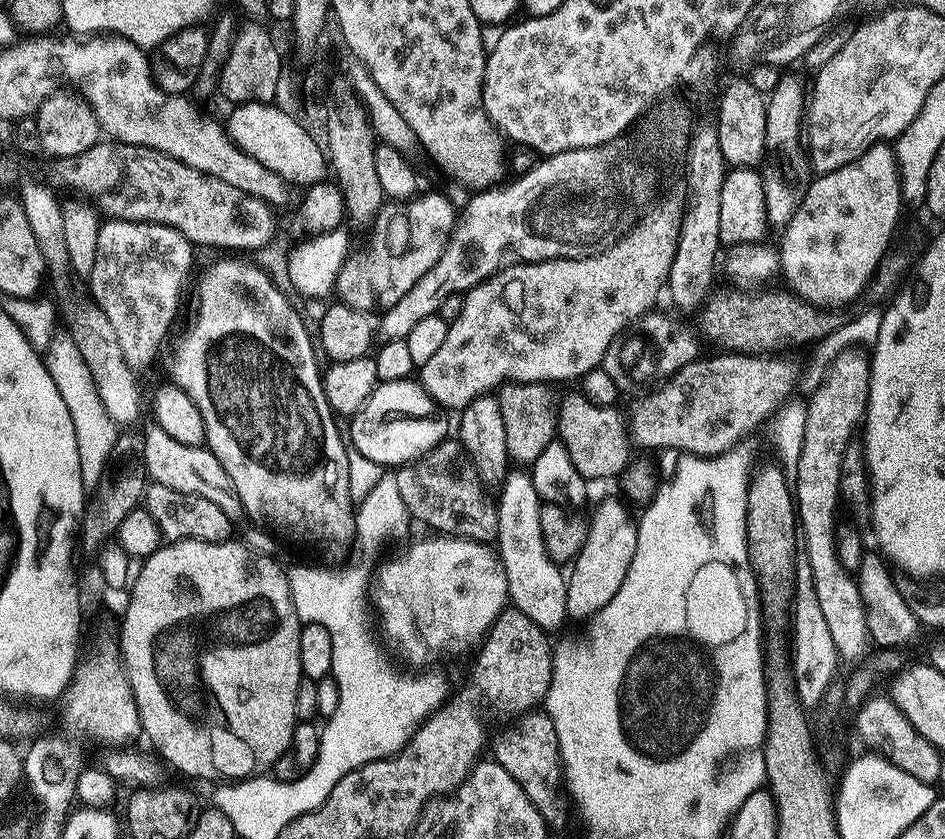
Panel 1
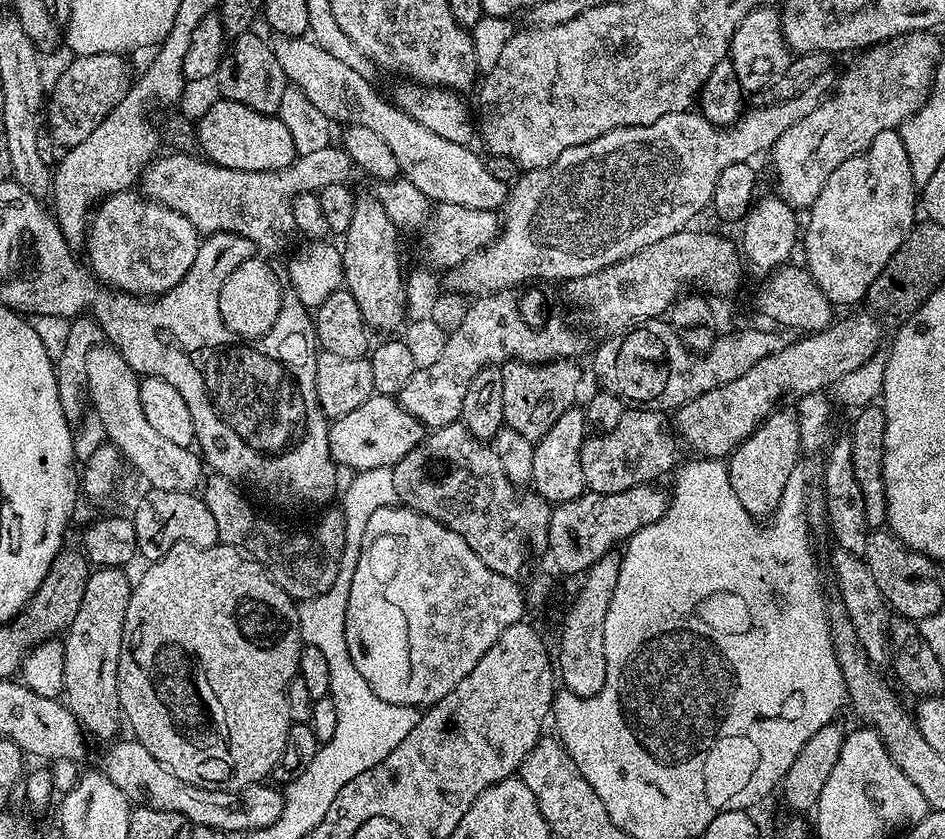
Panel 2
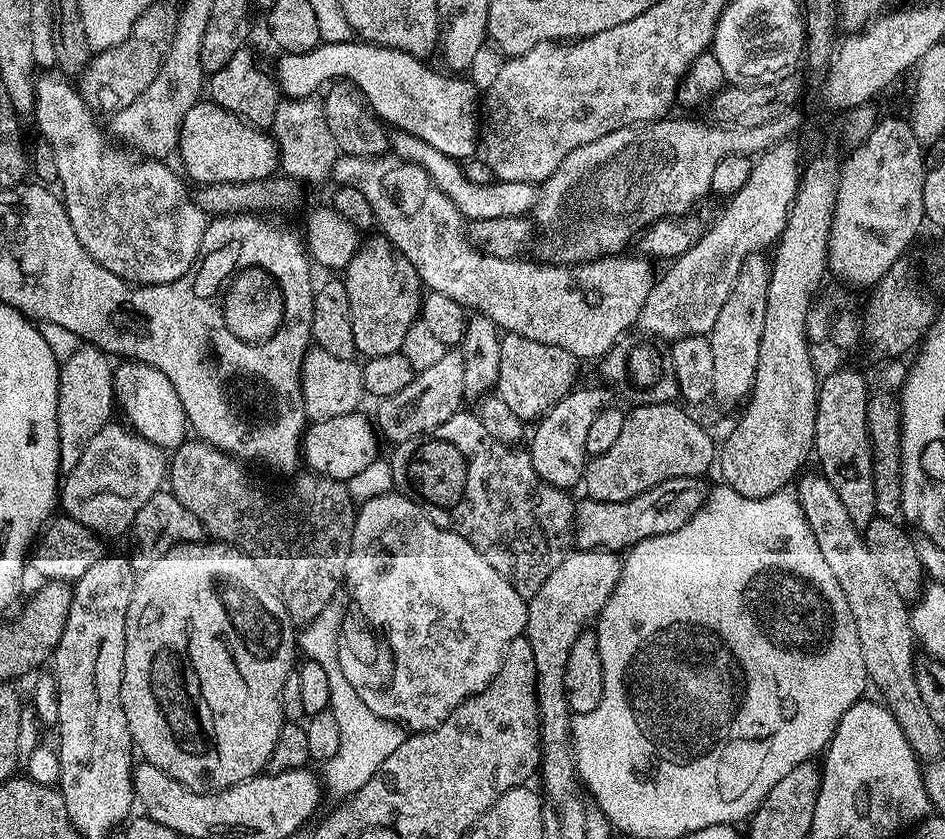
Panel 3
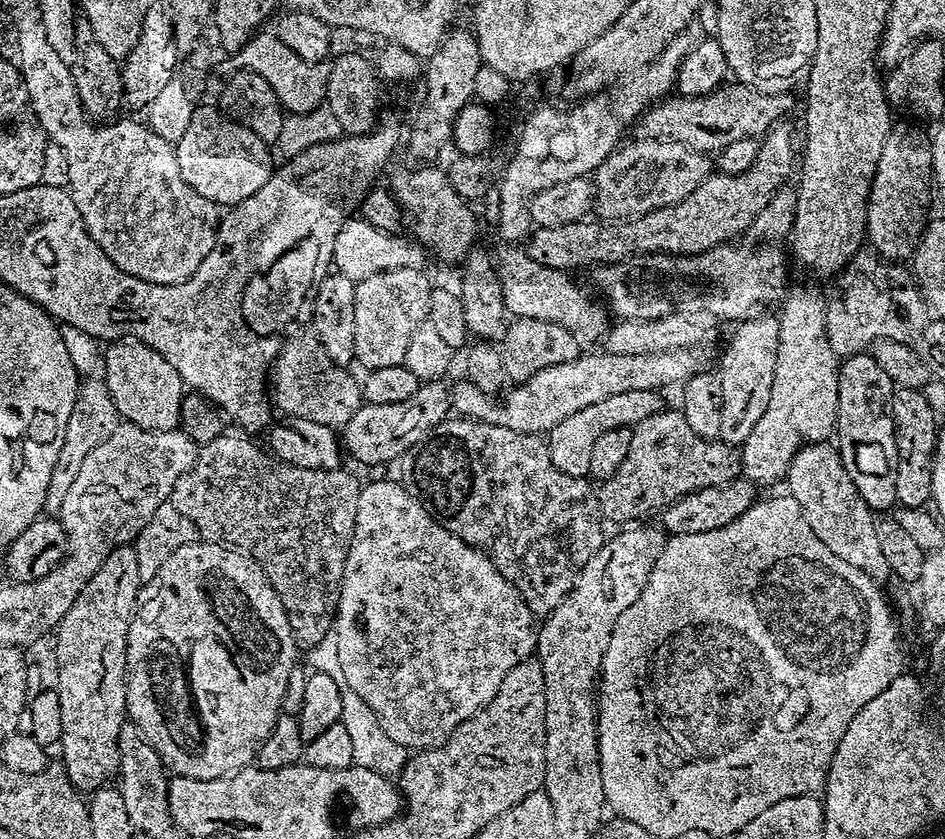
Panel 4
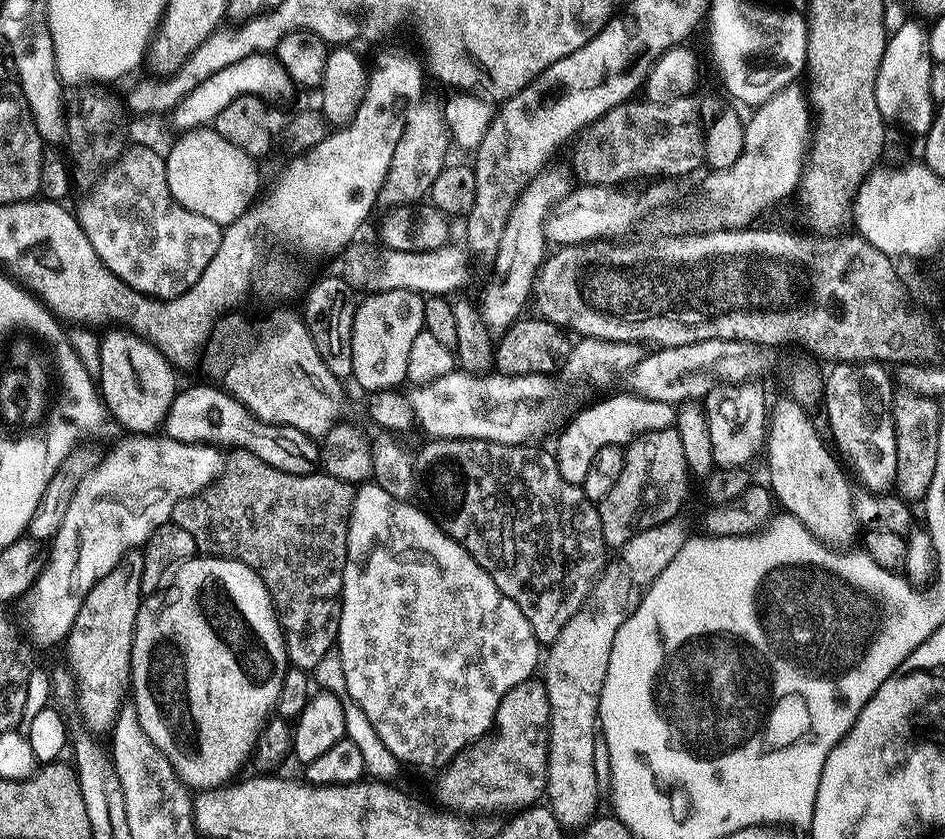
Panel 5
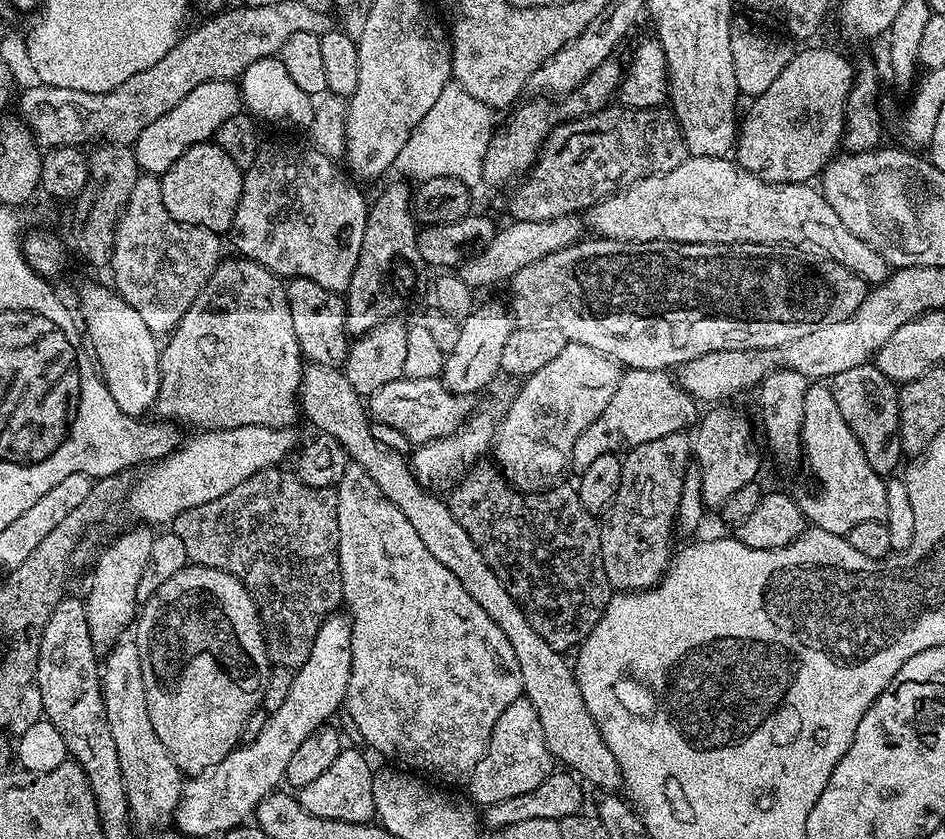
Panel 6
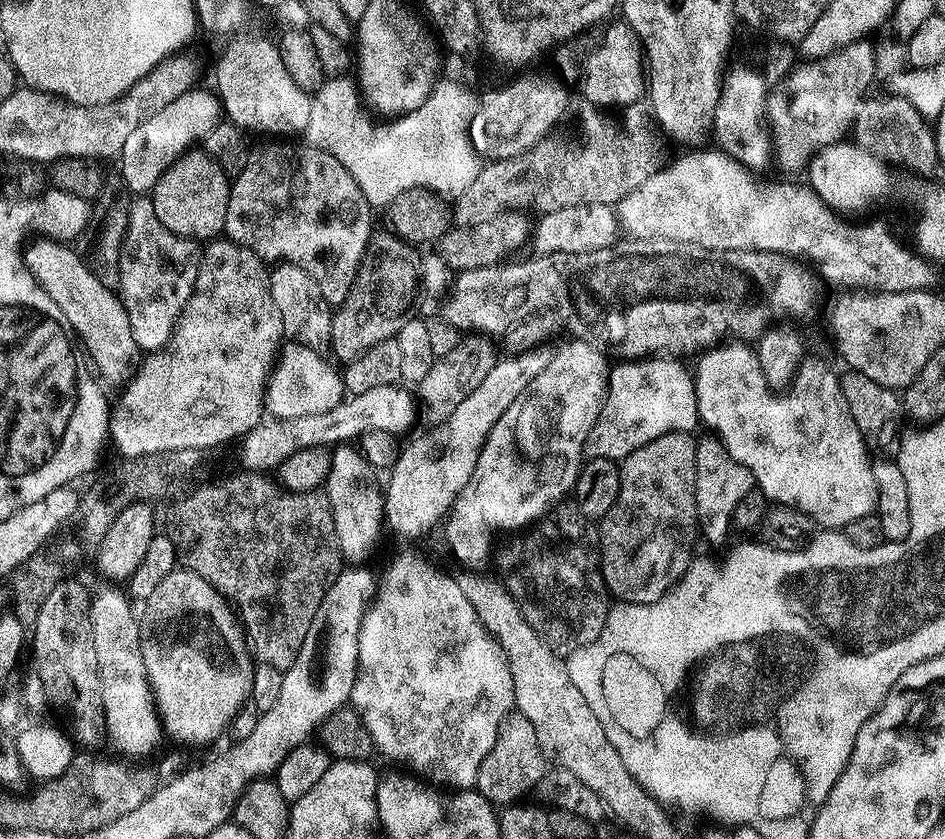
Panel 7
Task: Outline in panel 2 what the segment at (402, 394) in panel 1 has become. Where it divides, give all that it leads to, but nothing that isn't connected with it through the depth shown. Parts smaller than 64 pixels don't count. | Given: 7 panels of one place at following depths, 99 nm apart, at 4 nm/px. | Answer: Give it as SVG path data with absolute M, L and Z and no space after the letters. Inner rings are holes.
M373 394L358 410L350 410L342 418L331 421L328 429L330 454L341 469L352 468L356 472L365 472L375 468L391 468L418 442L422 442L426 428L420 420L411 416L400 404L399 399L391 396Z

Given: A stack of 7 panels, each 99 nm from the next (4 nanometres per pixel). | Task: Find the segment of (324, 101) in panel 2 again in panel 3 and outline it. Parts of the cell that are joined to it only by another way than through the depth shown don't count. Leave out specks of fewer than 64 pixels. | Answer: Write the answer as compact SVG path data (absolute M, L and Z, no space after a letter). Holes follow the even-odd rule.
M393 131L390 136L390 148L400 160L422 166L442 194L446 194L466 220L485 220L486 218L523 216L531 213L536 205L537 187L524 182L495 181L491 184L478 184L465 174L463 165L440 150L415 138L409 132Z

